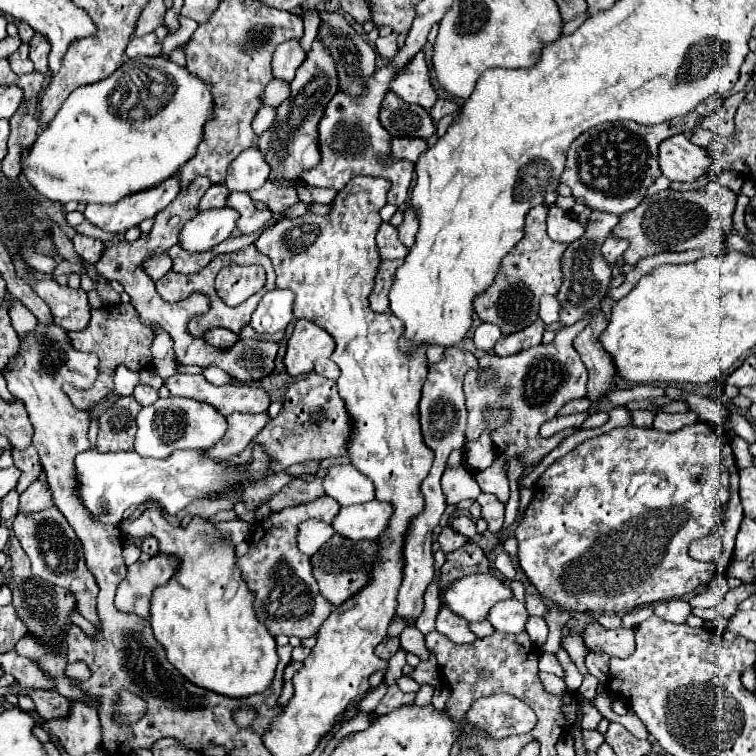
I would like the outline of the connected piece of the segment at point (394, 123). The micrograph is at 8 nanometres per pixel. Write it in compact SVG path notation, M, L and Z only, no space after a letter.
M389 93L383 99L379 119L381 119L381 125L393 137L429 139L431 135L435 135L435 123L429 117L429 113L417 105L401 101L395 93Z

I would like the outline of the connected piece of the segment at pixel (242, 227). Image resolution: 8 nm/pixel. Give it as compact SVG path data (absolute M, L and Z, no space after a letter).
M231 193L229 199L227 199L227 205L239 211L241 217L237 221L237 229L241 233L245 233L245 235L259 231L273 217L273 213L269 209L265 209L265 211L257 209L255 203L253 203L253 199L249 197L249 193Z

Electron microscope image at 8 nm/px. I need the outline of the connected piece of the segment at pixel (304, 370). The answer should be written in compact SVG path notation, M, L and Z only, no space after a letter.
M297 319L293 335L287 343L287 353L283 357L287 375L299 377L313 371L313 363L319 357L331 357L335 349L333 337L307 319Z

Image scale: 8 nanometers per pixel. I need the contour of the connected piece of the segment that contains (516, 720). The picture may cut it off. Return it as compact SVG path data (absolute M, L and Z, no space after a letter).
M505 693L475 701L465 717L467 723L485 731L495 741L529 733L535 727L535 713L517 697Z

